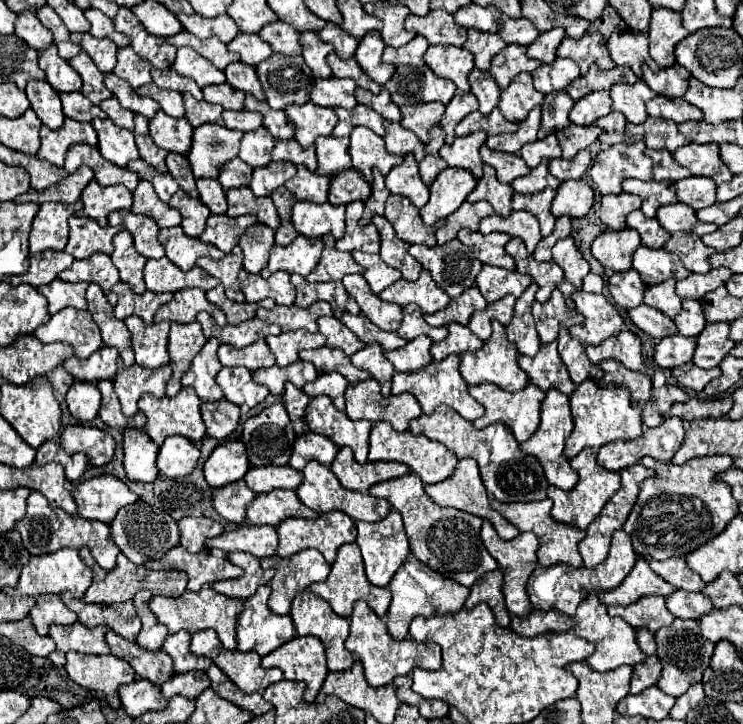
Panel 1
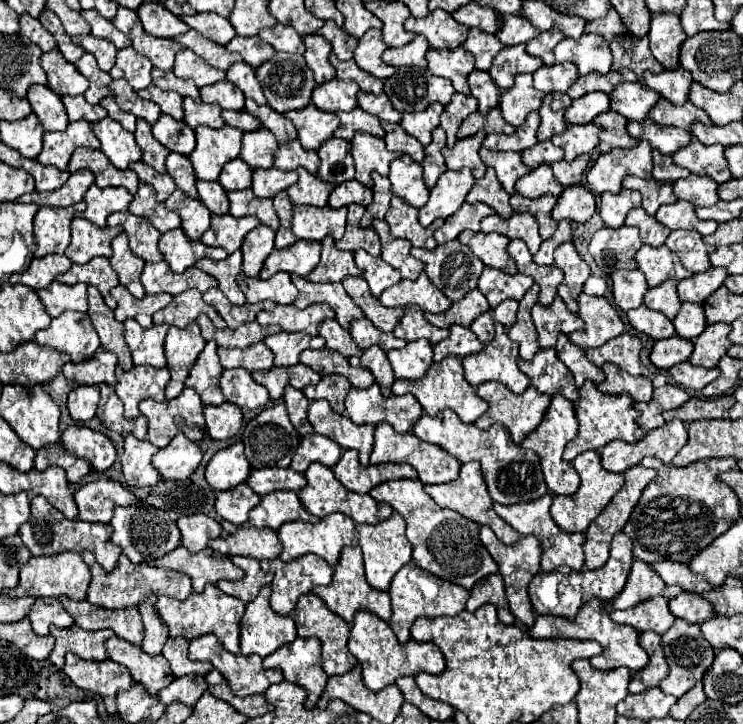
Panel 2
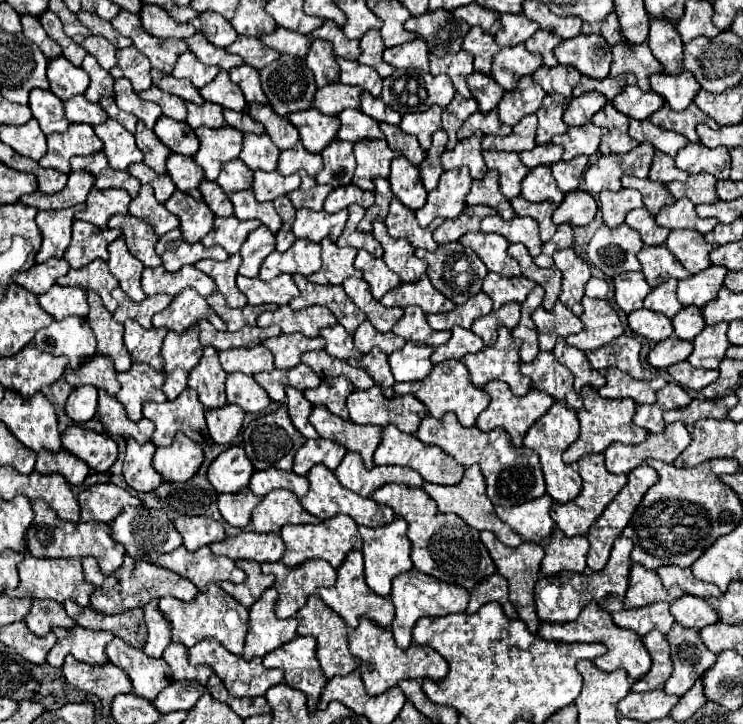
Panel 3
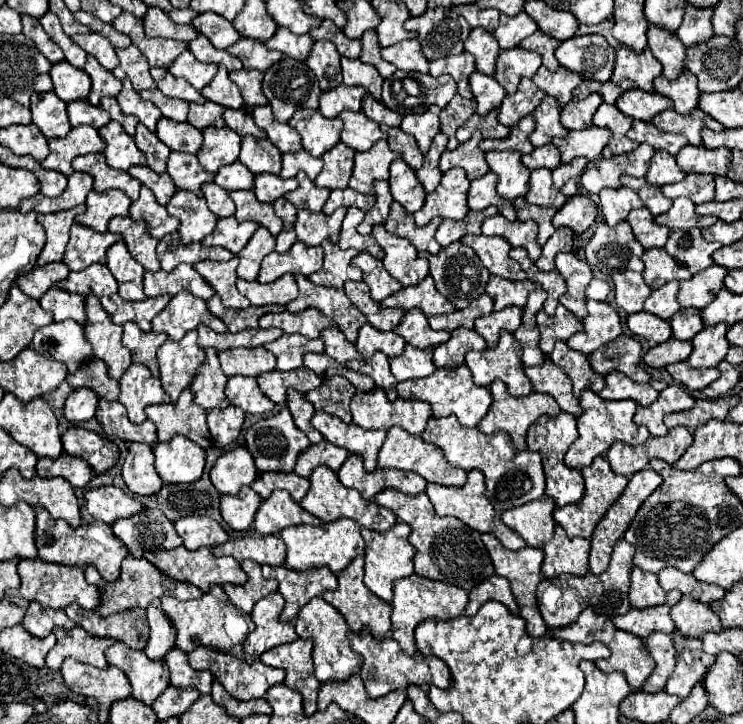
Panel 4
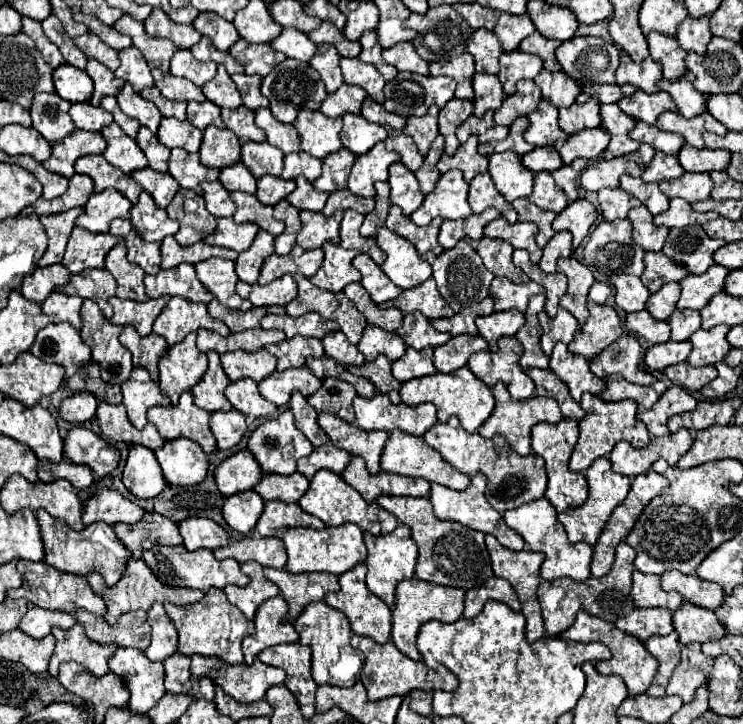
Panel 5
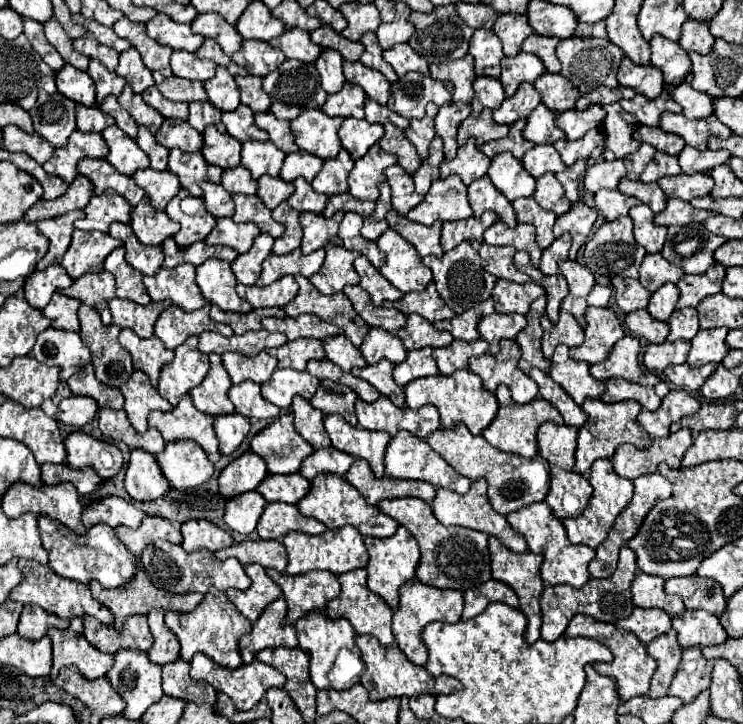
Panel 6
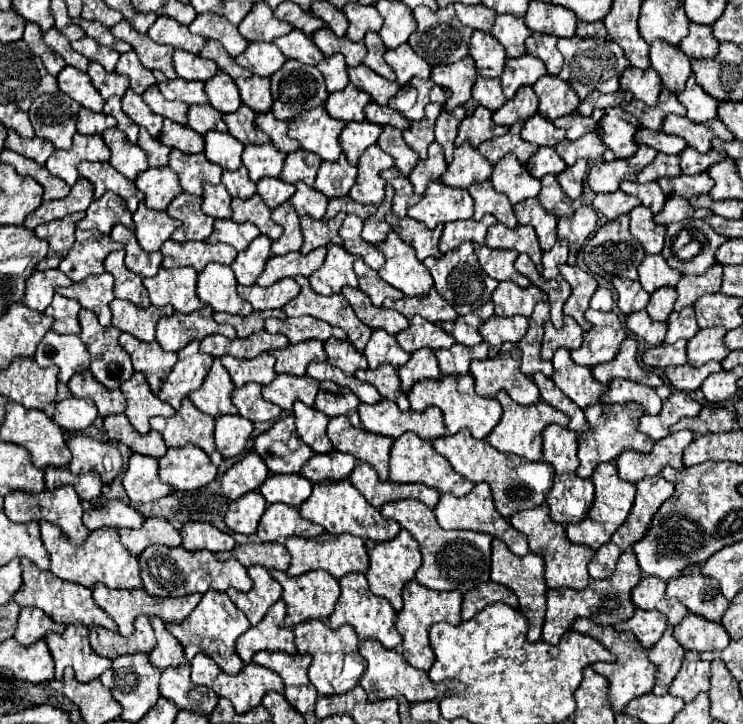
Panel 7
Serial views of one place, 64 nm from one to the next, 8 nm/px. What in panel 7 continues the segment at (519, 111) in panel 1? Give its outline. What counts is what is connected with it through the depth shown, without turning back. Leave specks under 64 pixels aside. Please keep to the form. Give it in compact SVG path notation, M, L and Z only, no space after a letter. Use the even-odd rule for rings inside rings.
M532 86L520 88L512 100L506 100L502 108L494 112L494 122L500 126L512 126L514 122L526 122L538 110L538 96Z

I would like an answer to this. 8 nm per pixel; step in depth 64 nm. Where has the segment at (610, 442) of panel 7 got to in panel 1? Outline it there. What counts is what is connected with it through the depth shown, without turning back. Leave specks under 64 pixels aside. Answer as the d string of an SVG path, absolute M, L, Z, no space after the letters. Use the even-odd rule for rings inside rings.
M584 380L580 386L576 386L574 394L570 396L570 408L572 408L572 418L574 418L574 430L564 444L566 458L576 456L576 452L584 448L598 450L608 442L634 440L642 434L640 430L642 412L632 406L630 392L616 384L598 386L594 380Z

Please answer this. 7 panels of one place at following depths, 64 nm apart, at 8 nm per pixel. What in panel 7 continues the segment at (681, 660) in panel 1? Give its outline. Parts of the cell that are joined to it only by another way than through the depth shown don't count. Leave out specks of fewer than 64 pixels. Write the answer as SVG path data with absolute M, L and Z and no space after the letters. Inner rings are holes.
M686 652L682 668L670 684L670 694L692 702L700 692L710 690L710 662L704 662L698 652Z

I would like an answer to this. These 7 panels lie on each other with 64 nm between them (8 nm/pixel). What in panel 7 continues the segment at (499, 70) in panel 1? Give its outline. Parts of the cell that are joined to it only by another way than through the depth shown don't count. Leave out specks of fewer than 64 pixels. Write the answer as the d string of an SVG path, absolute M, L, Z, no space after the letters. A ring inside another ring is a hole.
M524 54L518 58L506 58L504 74L500 78L504 96L512 98L520 86L524 86L524 84L532 86L544 74L546 74L546 66L542 64L542 60L538 60L530 54Z

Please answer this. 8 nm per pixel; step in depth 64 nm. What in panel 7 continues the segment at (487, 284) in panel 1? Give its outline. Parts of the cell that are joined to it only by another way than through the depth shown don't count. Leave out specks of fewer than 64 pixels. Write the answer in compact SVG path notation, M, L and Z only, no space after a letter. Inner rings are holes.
M500 282L492 294L492 302L496 304L496 316L530 316L536 302L546 300L546 294L530 284L528 288L520 288L514 282Z

